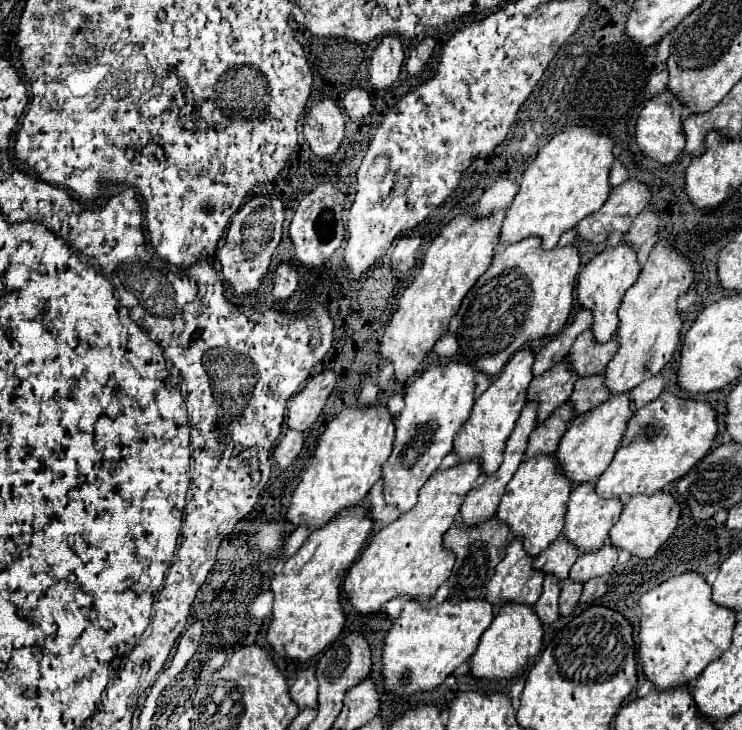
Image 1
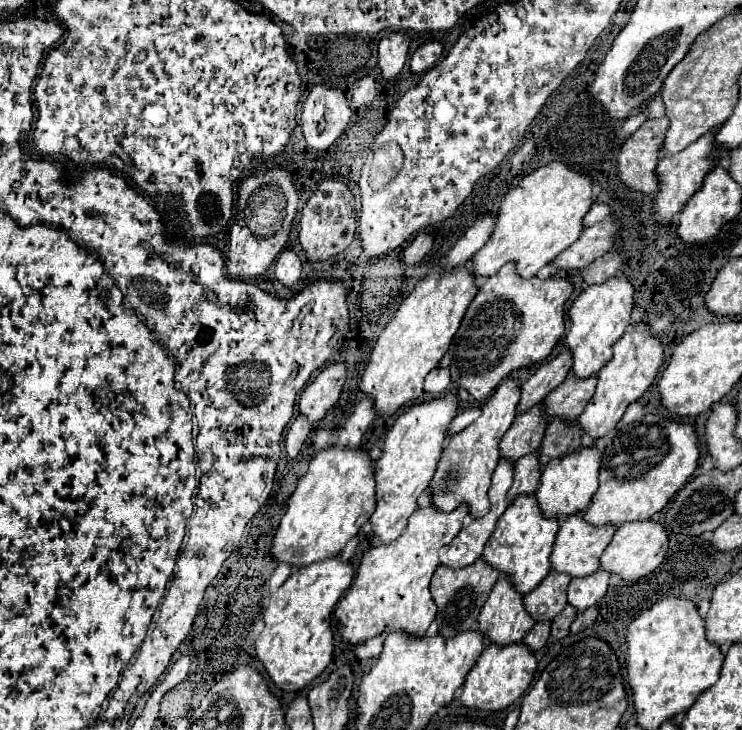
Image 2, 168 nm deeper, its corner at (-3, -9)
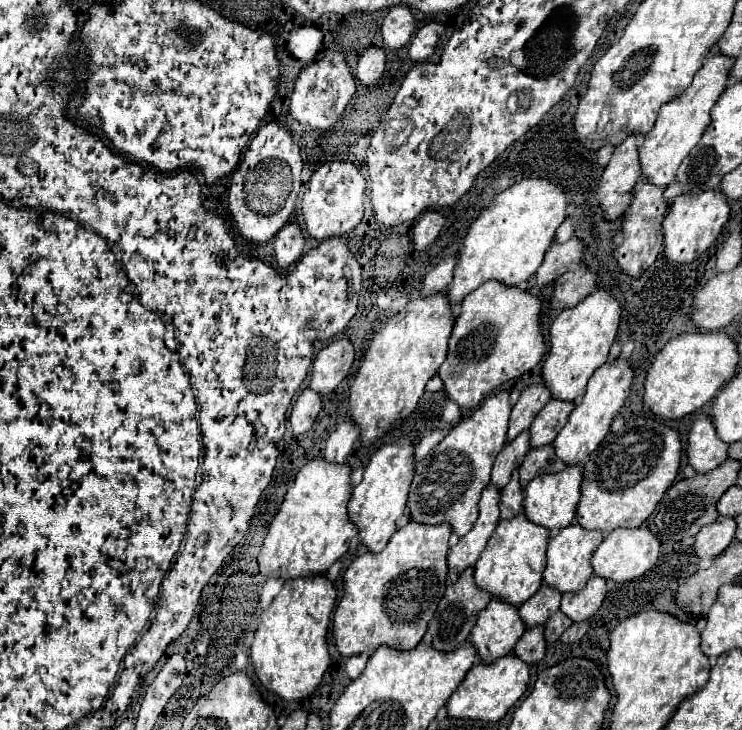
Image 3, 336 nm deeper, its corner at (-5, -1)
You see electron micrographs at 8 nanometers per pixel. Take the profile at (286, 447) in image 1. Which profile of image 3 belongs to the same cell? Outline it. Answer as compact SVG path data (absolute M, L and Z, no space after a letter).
M305 389L293 409L291 409L291 415L289 415L289 421L291 421L291 427L293 427L293 433L295 435L301 435L301 433L307 433L315 421L315 417L319 415L321 411L321 397L319 393L311 391L311 389Z

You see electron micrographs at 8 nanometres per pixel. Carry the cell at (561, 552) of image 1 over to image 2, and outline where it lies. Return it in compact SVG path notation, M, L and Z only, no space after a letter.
M549 571L549 575L523 597L523 603L535 621L553 619L563 611L567 603L569 581L569 575L563 575L561 571Z

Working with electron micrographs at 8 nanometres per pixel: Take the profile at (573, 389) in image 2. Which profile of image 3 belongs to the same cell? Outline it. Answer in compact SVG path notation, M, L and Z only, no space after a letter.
M551 399L529 427L531 447L551 445L551 439L555 439L555 435L563 429L563 423L567 423L567 415L573 411L573 407L575 407L575 403Z

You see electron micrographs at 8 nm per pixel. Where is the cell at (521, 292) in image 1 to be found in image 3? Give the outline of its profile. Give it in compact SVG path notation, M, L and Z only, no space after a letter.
M487 281L471 291L455 317L449 353L439 369L445 395L461 409L477 409L505 381L531 371L547 351L539 313L541 299L519 287L503 287L499 281Z

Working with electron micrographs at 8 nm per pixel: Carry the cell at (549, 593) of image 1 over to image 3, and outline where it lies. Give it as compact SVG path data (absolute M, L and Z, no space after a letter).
M543 627L527 629L519 643L513 649L513 655L525 661L527 665L535 665L545 655L545 639L543 639Z

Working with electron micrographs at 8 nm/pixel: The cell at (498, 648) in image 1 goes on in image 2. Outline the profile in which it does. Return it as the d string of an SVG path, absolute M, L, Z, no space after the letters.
M489 643L465 679L461 701L467 707L477 707L477 709L489 709L489 711L505 709L511 703L515 703L529 689L535 669L537 669L537 657L533 655L533 651L527 645L523 645L523 643L511 643L511 645Z

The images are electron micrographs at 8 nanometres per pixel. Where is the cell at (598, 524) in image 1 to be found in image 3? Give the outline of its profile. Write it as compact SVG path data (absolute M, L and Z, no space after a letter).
M577 523L551 533L549 545L547 545L547 567L543 573L543 583L561 593L575 593L583 589L587 579L593 575L591 555L599 547L601 541L603 541L601 531L583 531L583 527L579 527Z

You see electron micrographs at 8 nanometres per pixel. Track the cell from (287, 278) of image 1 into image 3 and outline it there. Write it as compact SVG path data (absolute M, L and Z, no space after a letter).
M287 223L275 237L275 257L279 267L289 267L303 255L303 233L297 223Z

